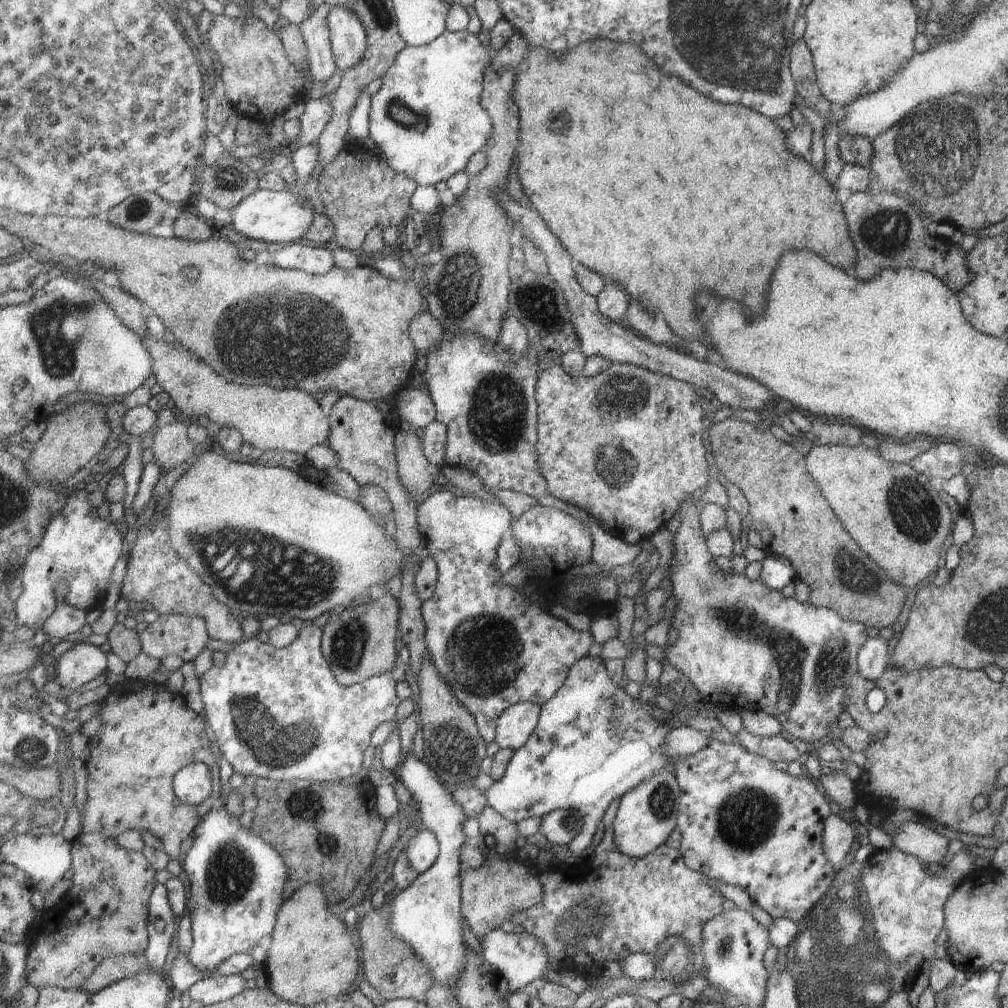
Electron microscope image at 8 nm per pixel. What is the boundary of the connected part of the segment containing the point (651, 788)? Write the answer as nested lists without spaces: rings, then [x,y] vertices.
[[[669,771],[657,774],[628,792],[619,800],[617,817],[613,822],[615,842],[619,850],[631,858],[642,859],[665,845],[673,831],[678,829],[681,795],[678,778]]]

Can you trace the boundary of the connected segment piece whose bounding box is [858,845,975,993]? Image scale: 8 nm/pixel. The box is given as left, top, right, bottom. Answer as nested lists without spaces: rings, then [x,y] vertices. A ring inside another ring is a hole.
[[[891,845],[888,849],[875,849],[862,863],[862,874],[858,887],[867,894],[867,904],[872,916],[872,935],[875,948],[887,954],[889,960],[901,962],[910,954],[922,954],[929,960],[928,987],[934,992],[942,991],[953,984],[956,967],[949,957],[942,960],[933,956],[933,940],[941,932],[943,926],[942,906],[945,899],[953,892],[955,885],[961,882],[974,868],[974,856],[966,850],[966,846],[953,856],[943,868],[940,875],[933,876],[916,860],[914,856],[901,852]]]

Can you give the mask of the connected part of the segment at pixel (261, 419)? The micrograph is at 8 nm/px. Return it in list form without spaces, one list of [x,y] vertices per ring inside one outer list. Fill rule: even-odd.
[[[151,336],[143,340],[153,355],[154,375],[162,390],[175,402],[178,412],[183,412],[189,420],[206,416],[221,427],[235,427],[245,442],[257,449],[281,450],[307,454],[317,444],[327,444],[332,434],[332,426],[327,409],[301,390],[279,390],[267,385],[242,385],[229,381],[213,367],[201,360],[187,348],[157,340]]]

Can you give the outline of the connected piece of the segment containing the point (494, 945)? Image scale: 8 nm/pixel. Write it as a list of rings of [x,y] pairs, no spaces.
[[[503,929],[492,930],[487,933],[480,941],[484,958],[492,965],[495,965],[508,980],[511,991],[521,991],[529,983],[542,979],[545,973],[551,971],[547,964],[547,956],[544,944],[536,936],[523,930],[520,933],[508,933]]]

